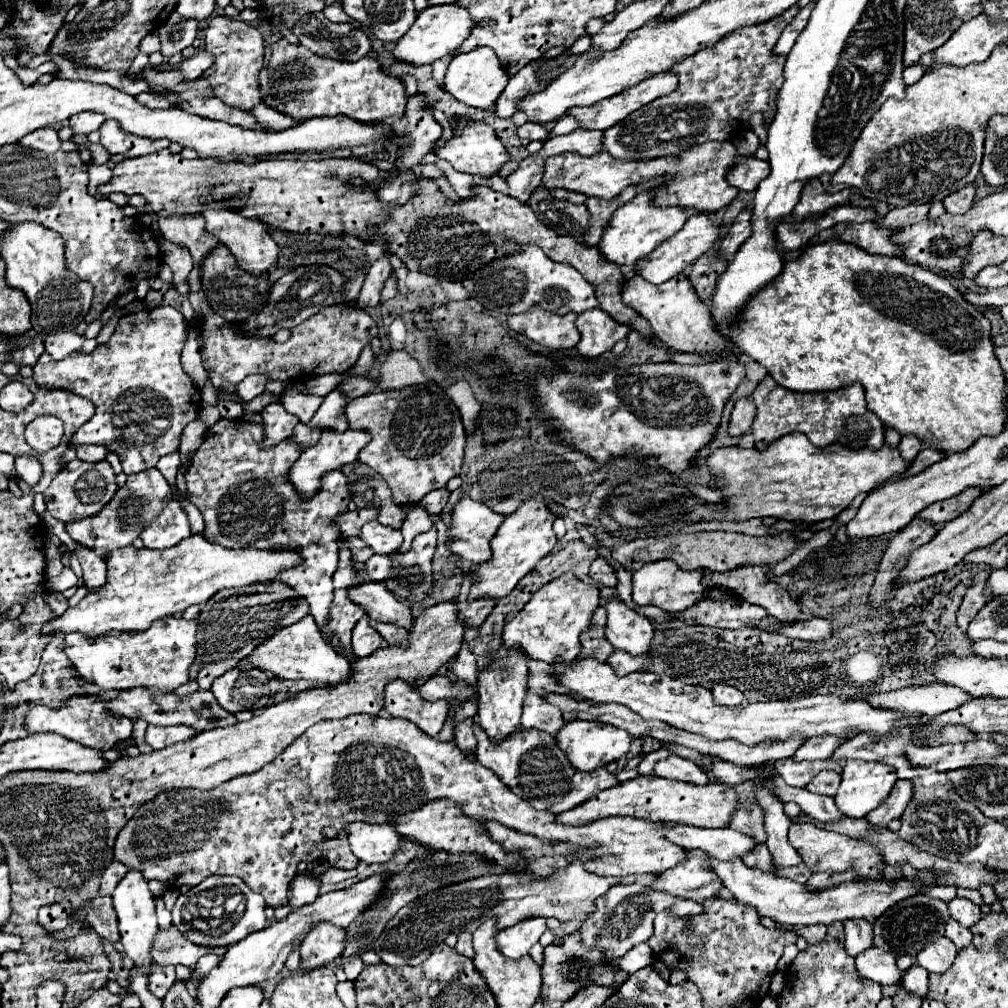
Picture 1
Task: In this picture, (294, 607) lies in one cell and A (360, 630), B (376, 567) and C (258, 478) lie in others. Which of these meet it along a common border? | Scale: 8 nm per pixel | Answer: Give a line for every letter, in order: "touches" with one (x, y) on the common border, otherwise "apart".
A: apart
B: apart
C: touches (285, 583)

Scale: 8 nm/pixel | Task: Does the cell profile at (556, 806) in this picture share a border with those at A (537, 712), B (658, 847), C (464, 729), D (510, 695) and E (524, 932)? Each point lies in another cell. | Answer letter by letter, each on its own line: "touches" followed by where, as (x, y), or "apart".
A: touches (538, 730)
B: touches (510, 788)
C: touches (475, 736)
D: touches (488, 735)
E: apart

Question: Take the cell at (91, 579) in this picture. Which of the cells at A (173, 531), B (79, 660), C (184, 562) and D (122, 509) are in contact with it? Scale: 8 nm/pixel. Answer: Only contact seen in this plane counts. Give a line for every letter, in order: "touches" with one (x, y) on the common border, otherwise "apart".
A: apart
B: apart
C: touches (106, 578)
D: touches (91, 549)

